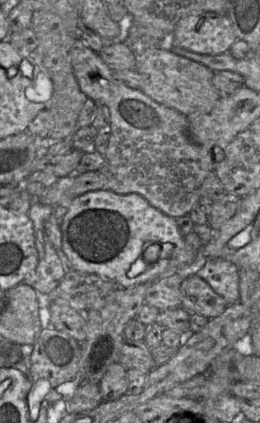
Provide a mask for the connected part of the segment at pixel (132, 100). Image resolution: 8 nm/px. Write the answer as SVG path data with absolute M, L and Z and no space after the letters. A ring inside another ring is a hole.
M82 39L74 42L70 51L70 62L82 92L88 99L106 106L110 112L110 139L105 153L105 164L98 171L106 181L107 190L121 195L139 194L154 208L174 219L189 215L201 198L204 180L213 171L213 154L212 150L191 140L187 116L157 103L141 90L131 89L116 80L114 72Z

